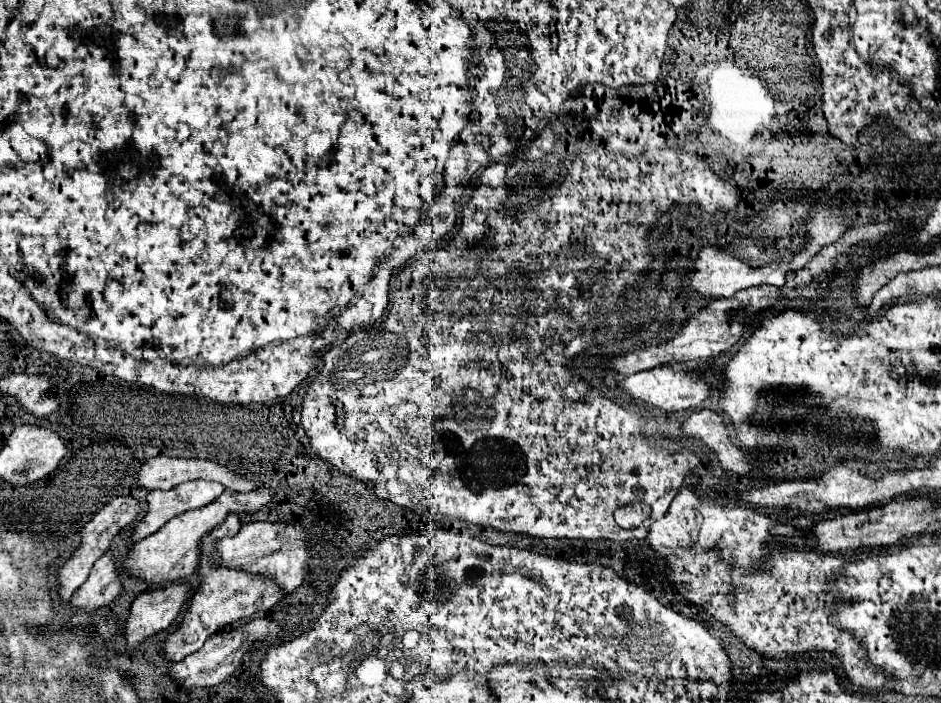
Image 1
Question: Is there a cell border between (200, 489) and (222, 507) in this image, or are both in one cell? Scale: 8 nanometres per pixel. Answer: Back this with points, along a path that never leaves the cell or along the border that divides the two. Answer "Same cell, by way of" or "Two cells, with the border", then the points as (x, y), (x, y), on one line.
Two cells, with the border (173, 518), (186, 511), (190, 511), (190, 509), (198, 509), (198, 507), (205, 507), (213, 503), (216, 497), (219, 497), (224, 492), (225, 488)

